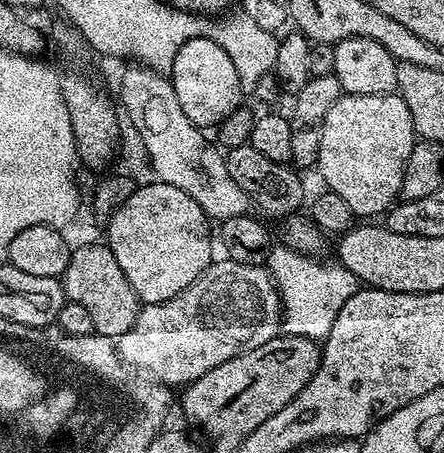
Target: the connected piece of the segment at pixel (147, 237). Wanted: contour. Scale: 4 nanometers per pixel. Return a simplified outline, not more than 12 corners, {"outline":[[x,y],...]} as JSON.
{"outline":[[153,181],[104,235],[143,304],[212,262],[207,215]]}

